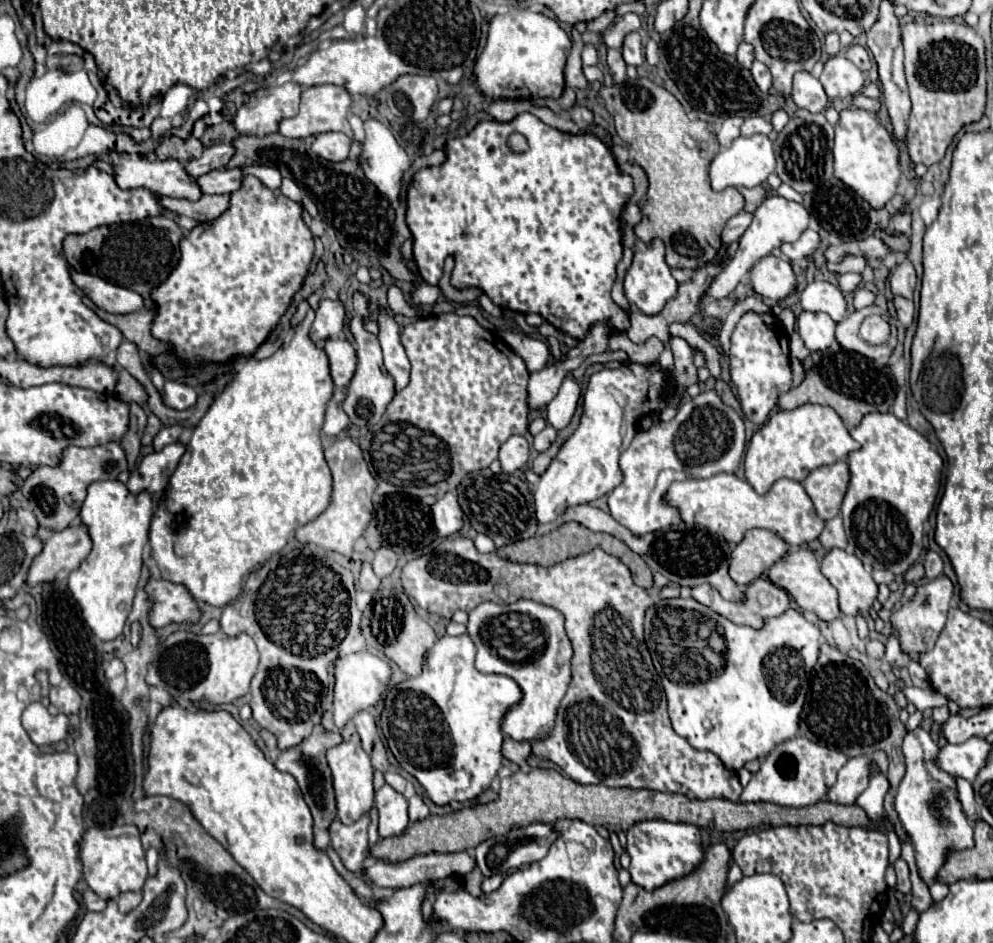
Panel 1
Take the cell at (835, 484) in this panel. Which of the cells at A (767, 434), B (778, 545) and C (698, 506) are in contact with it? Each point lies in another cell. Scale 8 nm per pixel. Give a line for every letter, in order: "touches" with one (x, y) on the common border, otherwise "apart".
A: touches (822, 465)
B: apart
C: touches (812, 502)

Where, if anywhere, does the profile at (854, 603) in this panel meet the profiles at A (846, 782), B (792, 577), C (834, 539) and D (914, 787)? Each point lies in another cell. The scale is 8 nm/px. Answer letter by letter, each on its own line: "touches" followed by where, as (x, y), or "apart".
A: apart
B: touches (832, 585)
C: touches (837, 547)
D: apart

